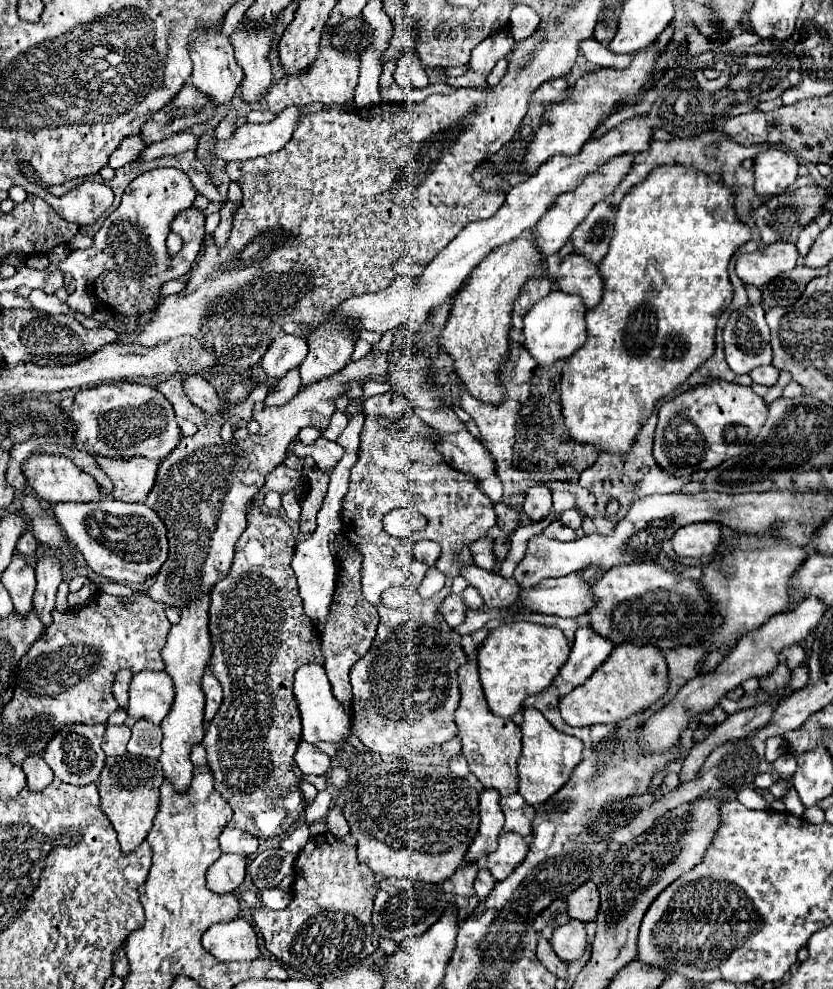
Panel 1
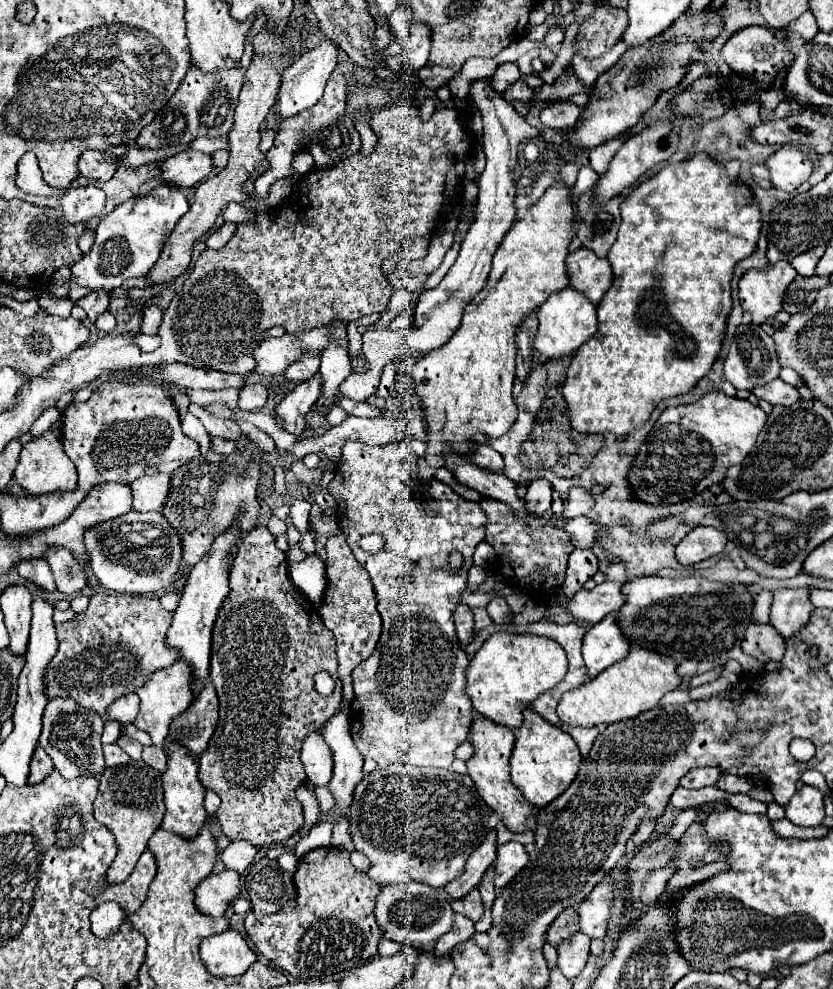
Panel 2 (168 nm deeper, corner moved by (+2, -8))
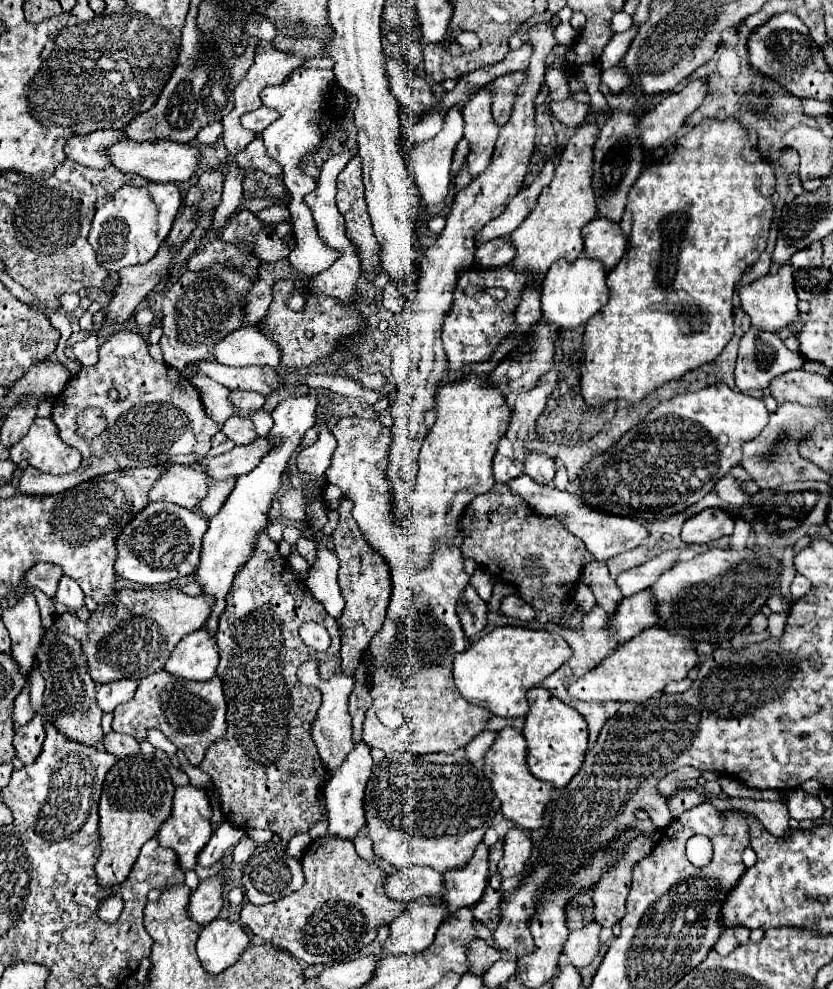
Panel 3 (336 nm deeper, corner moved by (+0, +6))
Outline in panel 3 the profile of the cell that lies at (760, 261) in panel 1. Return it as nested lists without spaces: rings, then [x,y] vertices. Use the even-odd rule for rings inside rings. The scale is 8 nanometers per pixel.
[[[789,263],[781,265],[777,271],[771,271],[769,275],[747,283],[739,289],[739,297],[741,297],[741,307],[743,311],[751,317],[751,323],[757,329],[769,329],[769,331],[779,331],[785,329],[791,321],[795,321],[799,317],[799,309],[797,309],[797,295],[793,289],[793,269]]]

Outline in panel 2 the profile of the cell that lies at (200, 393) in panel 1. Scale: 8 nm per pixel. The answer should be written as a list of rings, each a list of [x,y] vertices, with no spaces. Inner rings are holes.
[[[191,405],[189,411],[203,423],[203,427],[207,429],[207,433],[211,437],[221,437],[221,439],[229,439],[229,441],[239,441],[241,439],[241,429],[227,419],[217,419],[213,415],[209,415],[201,405]]]

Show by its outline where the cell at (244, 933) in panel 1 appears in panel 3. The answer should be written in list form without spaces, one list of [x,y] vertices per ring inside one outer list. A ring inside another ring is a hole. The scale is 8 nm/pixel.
[[[213,919],[199,935],[197,957],[209,973],[221,973],[225,967],[239,961],[249,943],[249,935],[239,923],[229,919]]]

